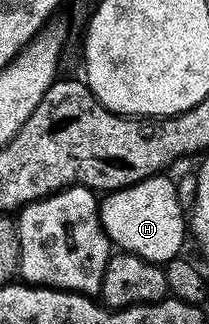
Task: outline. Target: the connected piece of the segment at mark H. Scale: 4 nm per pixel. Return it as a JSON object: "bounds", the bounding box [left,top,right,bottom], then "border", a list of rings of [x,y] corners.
{"bounds":[99,175,185,263],"border":[[[156,175],[126,189],[108,192],[99,202],[99,218],[116,250],[156,263],[169,262],[184,252],[185,205],[183,209],[179,193],[167,175]]]}

